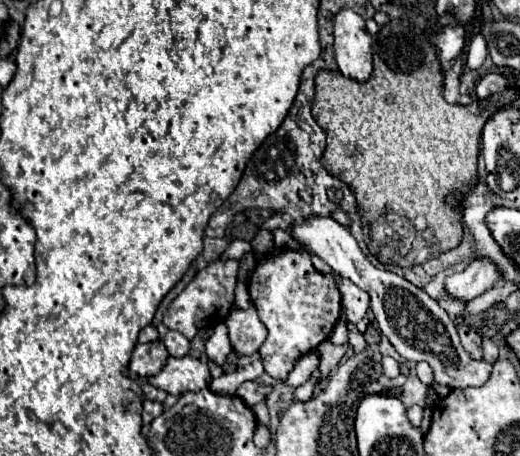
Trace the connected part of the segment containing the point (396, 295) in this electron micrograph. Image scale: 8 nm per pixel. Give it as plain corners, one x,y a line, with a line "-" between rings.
311,217
307,223
293,227
291,235
301,245
309,247
315,255
319,255
335,273
351,279
357,287
369,293
371,311
377,319
381,333
391,341
391,345
403,359
429,363
437,385
445,385
449,389
465,389
471,385
483,385
489,379
493,369
491,363
475,361
469,357
469,353
459,343
455,323
437,305
437,301
431,299
423,289
399,277
397,273
373,267
347,227
343,227
335,219

